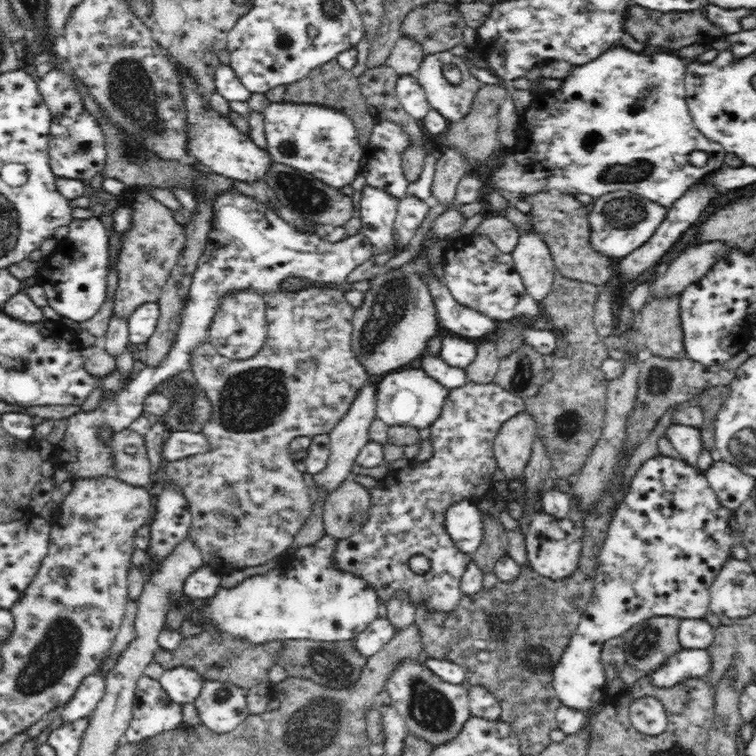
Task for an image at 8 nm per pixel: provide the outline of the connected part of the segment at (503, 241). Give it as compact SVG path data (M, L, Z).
M503 215L487 216L473 234L484 235L508 255L511 254L520 239L519 229Z

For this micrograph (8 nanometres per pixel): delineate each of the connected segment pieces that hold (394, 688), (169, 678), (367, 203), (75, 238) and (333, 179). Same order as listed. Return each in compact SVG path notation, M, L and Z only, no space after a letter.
M404 659L398 662L398 666L394 666L389 674L384 688L390 694L392 706L402 717L409 733L426 739L434 748L454 739L471 717L468 688L462 684L443 681L425 664L416 660Z
M178 667L165 670L158 681L173 702L184 705L196 701L206 680L194 669Z
M368 184L361 191L358 210L358 218L363 223L361 234L368 238L377 252L384 253L395 250L395 248L393 248L393 223L397 218L398 202L398 198L394 197L392 193Z
M100 218L76 220L68 225L70 233L66 240L58 242L55 253L42 262L37 284L46 291L50 308L62 317L79 324L90 320L106 300L109 275L109 232Z
M271 103L264 110L265 136L269 146L266 151L271 155L274 163L290 166L295 170L311 174L314 178L337 189L348 186L360 173L361 164L365 157L365 148L354 127L353 122L340 114L336 109L326 106L303 103Z

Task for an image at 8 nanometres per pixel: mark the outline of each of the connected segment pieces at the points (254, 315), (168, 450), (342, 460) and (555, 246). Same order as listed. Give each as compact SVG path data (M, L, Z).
M254 290L226 294L221 310L218 310L210 324L209 341L222 356L230 360L246 361L253 358L266 344L268 322L266 318L266 299Z
M171 430L162 445L162 458L170 462L212 452L212 443L202 432Z
M370 380L365 382L351 402L350 410L340 419L340 422L329 432L330 439L330 460L322 472L313 475L314 489L323 488L325 492L333 491L340 486L340 483L348 480L352 466L356 462L358 453L369 441L369 432L372 421L376 419L376 384Z
M554 191L539 192L532 196L531 216L533 227L537 234L544 239L550 249L556 271L572 280L587 282L593 285L604 285L610 280L612 258L595 252L590 244L589 211L586 205L570 193Z

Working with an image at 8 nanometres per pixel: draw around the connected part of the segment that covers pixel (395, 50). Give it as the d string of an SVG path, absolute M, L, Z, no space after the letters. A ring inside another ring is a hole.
M408 34L402 35L392 47L385 60L385 65L395 70L398 76L414 74L426 54L422 45Z

